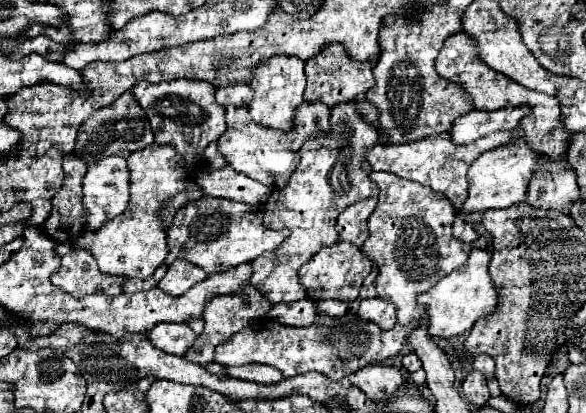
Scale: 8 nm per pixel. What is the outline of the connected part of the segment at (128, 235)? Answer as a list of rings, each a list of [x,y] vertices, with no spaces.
[[[148,145],[142,151],[136,151],[128,157],[128,169],[132,171],[132,189],[130,189],[130,203],[124,213],[108,221],[98,231],[84,231],[80,241],[72,243],[74,247],[86,247],[92,251],[94,259],[98,261],[100,271],[110,275],[126,275],[146,279],[150,277],[158,265],[164,263],[168,255],[166,247],[166,229],[160,217],[160,209],[166,201],[174,195],[186,191],[188,183],[188,165],[178,155],[172,145]]]

